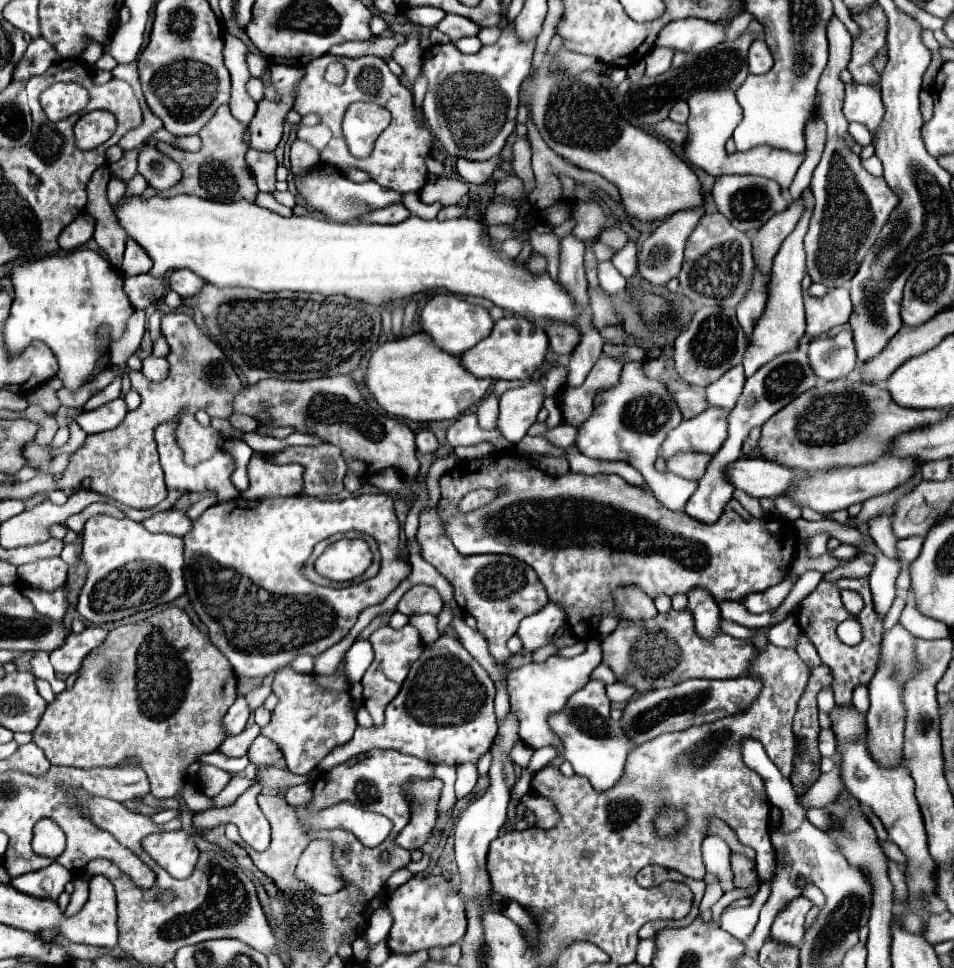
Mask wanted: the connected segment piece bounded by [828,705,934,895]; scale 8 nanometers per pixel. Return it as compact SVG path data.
M836 705L830 713L832 719L832 731L836 735L836 751L840 755L840 775L844 787L864 805L874 813L882 825L888 831L888 837L892 843L896 843L904 855L910 859L906 867L906 877L908 877L908 887L912 893L932 893L934 891L934 861L930 861L928 845L926 845L926 831L924 831L924 821L920 815L920 807L914 797L914 781L906 769L904 759L888 769L882 767L878 761L874 761L868 745L866 745L866 723L864 715L854 709L854 705Z

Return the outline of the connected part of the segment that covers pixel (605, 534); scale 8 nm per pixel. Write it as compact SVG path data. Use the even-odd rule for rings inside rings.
M506 451L472 461L460 461L454 469L440 477L440 493L438 513L444 533L450 537L458 553L504 553L528 563L546 587L550 601L564 607L570 629L578 639L596 637L602 617L618 617L612 603L612 593L618 587L640 587L650 599L656 599L662 593L668 597L676 593L686 595L688 591L702 587L712 593L716 603L742 601L750 593L766 591L768 587L780 583L786 577L788 565L796 551L796 535L790 521L754 519L736 499L726 505L716 523L706 525L682 511L666 509L650 491L646 493L640 487L628 485L618 475L584 475L570 471L562 477L552 477L524 463L516 453ZM482 487L492 489L496 497L472 513L460 513L460 499Z

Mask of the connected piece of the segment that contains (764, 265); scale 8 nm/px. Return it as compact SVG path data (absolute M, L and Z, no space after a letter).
M802 197L792 201L788 205L786 211L776 213L774 217L770 217L770 221L766 221L754 235L752 235L752 253L754 253L754 261L758 263L758 267L764 271L766 277L770 277L770 265L774 255L778 253L782 241L786 235L792 233L792 229L796 227L796 223L800 221L804 213L804 201Z

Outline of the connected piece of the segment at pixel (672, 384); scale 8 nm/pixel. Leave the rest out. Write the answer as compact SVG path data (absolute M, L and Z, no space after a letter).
M666 379L666 385L674 395L674 401L678 403L684 419L692 419L694 415L702 413L708 407L702 387L692 387L682 379Z

